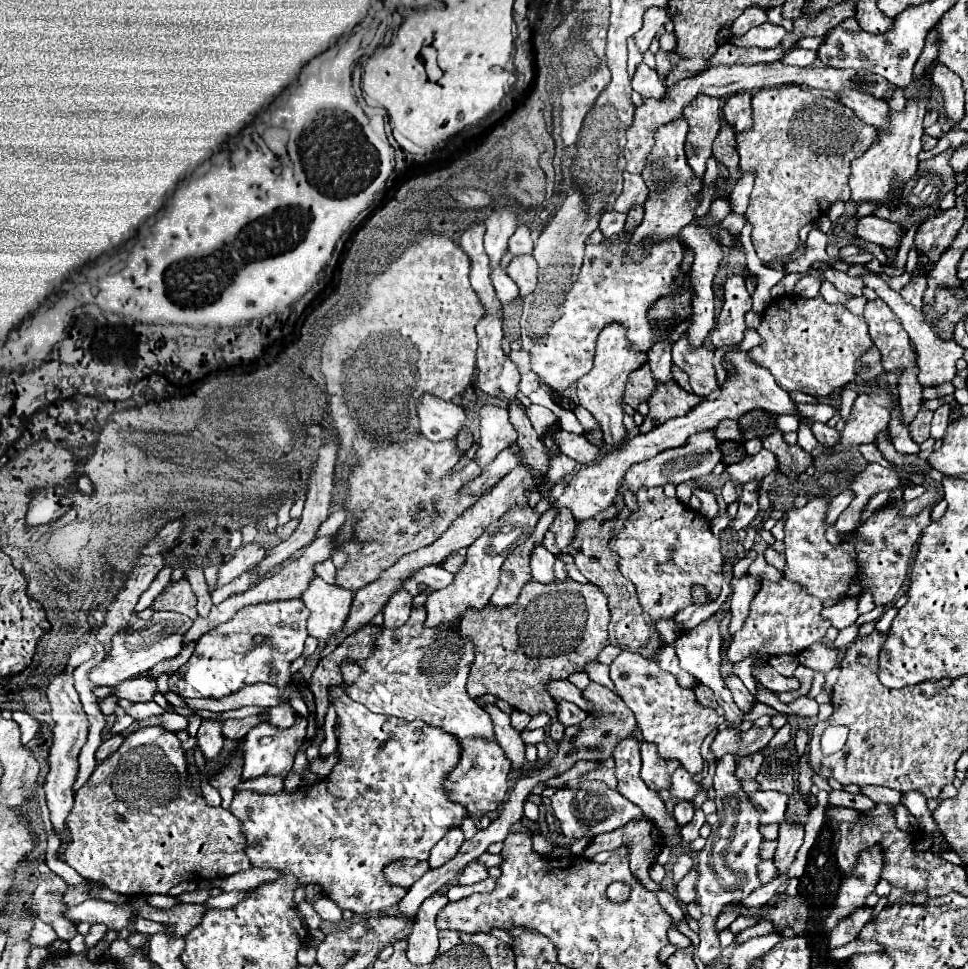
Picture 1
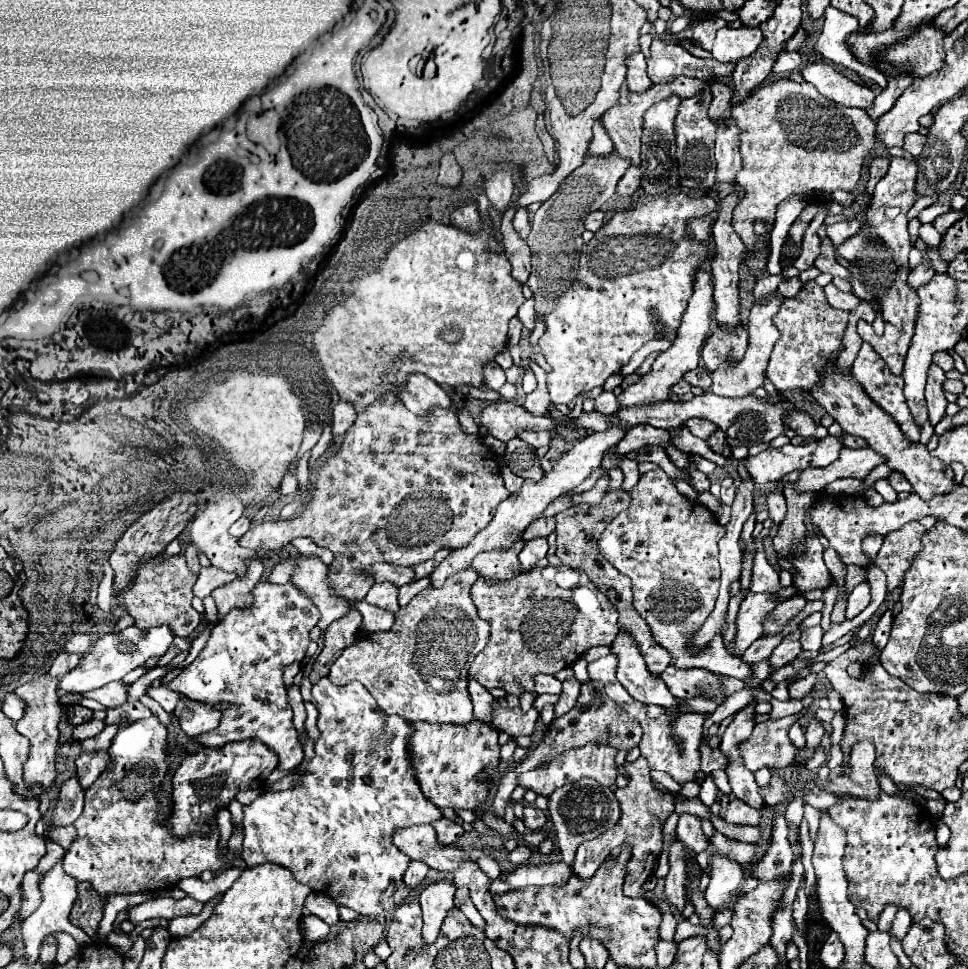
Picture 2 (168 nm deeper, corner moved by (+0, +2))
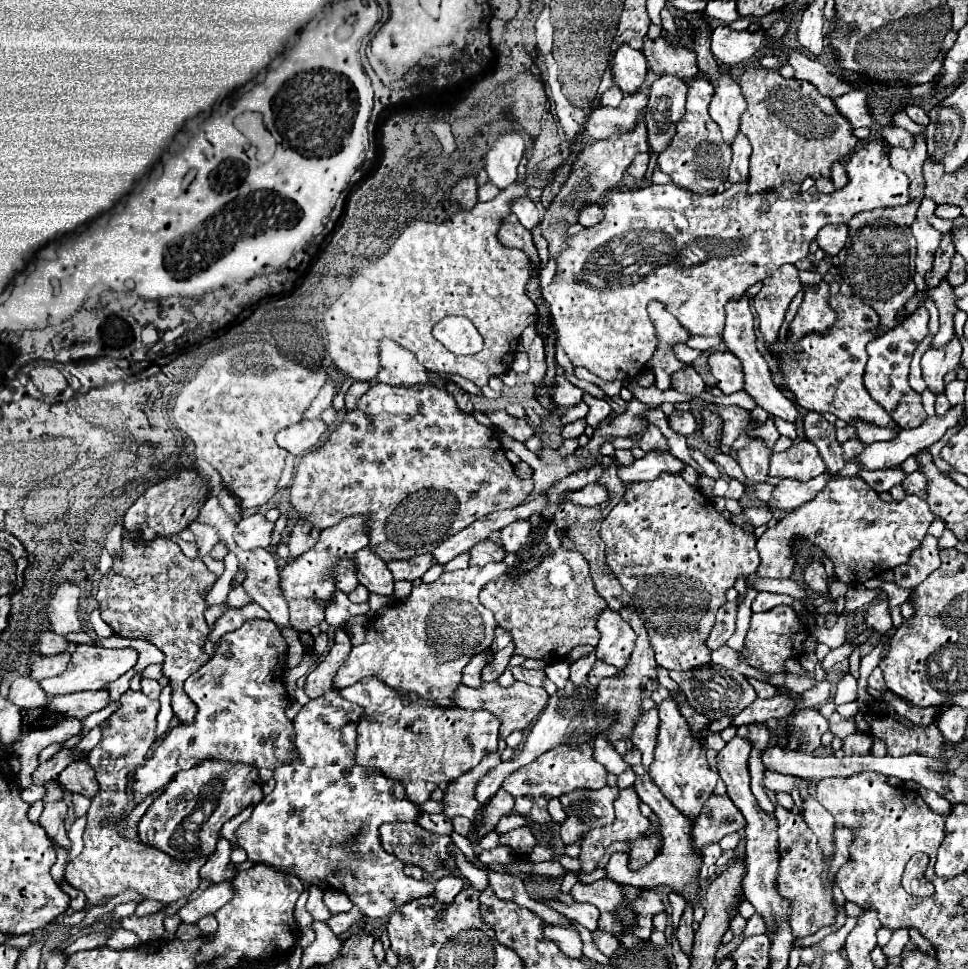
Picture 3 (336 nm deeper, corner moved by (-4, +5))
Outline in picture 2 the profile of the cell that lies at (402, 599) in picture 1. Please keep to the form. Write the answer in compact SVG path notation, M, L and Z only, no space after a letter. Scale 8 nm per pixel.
M383 582L383 584L373 584L369 594L365 596L365 600L373 606L379 606L391 614L395 614L399 610L399 588L395 584L389 584L389 582Z

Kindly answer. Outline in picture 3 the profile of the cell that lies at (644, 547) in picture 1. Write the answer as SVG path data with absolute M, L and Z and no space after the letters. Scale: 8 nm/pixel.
M663 473L655 481L625 483L625 495L601 523L599 535L607 545L609 569L633 599L649 633L657 665L669 671L689 671L709 663L711 651L705 647L705 641L715 623L715 613L725 603L725 591L733 587L739 577L747 579L759 567L759 553L755 549L757 537L721 517L713 503L681 475L669 473Z

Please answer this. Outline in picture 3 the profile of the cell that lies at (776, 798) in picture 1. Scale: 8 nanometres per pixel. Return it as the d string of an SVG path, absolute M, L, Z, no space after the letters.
M711 795L705 803L701 817L695 821L691 829L693 849L701 853L701 849L709 843L719 843L729 833L739 833L745 827L743 815L737 811L733 801L727 795Z

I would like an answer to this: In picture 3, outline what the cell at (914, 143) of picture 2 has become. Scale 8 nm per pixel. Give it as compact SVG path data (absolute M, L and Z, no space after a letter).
M885 125L881 131L881 137L883 141L887 141L891 147L909 147L913 145L913 135L901 127L891 127L891 125Z

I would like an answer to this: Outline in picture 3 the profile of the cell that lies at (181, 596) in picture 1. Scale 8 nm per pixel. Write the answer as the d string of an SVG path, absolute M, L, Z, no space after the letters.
M133 531L133 533L123 535L121 551L115 555L111 569L107 571L107 575L103 575L103 579L99 583L99 591L97 591L101 619L113 629L115 635L127 637L127 639L143 639L143 641L155 645L165 655L161 673L163 673L163 677L169 679L171 707L181 723L193 721L193 717L197 713L197 707L183 691L183 675L191 675L191 673L199 671L205 665L205 661L209 661L209 655L203 649L207 635L209 635L209 627L203 619L203 611L207 609L203 593L211 591L215 581L217 581L217 575L213 575L201 559L185 557L183 551L179 549L179 545L173 543L171 539L155 537L151 541L145 541L139 531L137 533Z

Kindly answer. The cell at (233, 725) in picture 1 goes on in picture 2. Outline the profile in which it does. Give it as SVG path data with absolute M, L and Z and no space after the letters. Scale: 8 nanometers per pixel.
M257 582L257 588L253 588L253 604L243 610L233 608L219 620L199 656L167 682L169 690L177 690L197 702L207 702L207 692L231 692L229 696L223 696L231 706L223 710L217 730L209 732L209 736L199 736L195 742L203 746L225 746L225 742L259 738L277 752L279 770L299 766L303 748L293 726L293 710L287 702L283 670L289 664L303 660L309 644L309 630L317 620L317 608L303 592L293 588L293 584Z

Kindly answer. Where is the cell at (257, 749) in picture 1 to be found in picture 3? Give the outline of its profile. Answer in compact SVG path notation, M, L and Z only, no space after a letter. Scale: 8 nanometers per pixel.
M203 761L193 769L177 773L173 781L169 781L165 791L141 817L137 835L141 843L161 849L177 861L209 857L219 841L221 825L243 809L261 803L263 797L257 769L249 765L233 765L229 761Z

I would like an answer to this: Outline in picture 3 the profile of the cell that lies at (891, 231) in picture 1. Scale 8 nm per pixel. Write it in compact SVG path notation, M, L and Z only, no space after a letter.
M825 225L825 229L817 235L817 245L825 255L835 257L845 247L847 233L847 225Z

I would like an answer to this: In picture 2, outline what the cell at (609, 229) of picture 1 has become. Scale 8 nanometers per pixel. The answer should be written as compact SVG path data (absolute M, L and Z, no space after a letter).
M593 212L591 216L585 218L585 228L591 232L601 230L601 226L605 224L605 212Z

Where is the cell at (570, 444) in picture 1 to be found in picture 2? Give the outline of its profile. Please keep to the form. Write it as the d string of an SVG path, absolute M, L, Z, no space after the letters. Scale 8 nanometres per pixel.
M519 432L519 438L525 440L527 444L531 444L533 448L541 448L541 446L551 446L555 434L551 432Z

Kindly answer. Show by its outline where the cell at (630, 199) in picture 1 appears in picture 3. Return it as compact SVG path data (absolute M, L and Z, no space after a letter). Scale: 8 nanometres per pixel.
M637 153L635 159L631 161L627 173L633 175L635 179L643 179L647 173L647 165L649 165L649 153Z

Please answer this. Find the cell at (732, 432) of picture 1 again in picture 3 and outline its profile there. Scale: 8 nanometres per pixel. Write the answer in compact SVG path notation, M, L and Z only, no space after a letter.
M675 409L667 417L667 421L669 421L669 427L679 435L691 435L695 431L695 427L697 427L697 421L689 411L677 411Z

